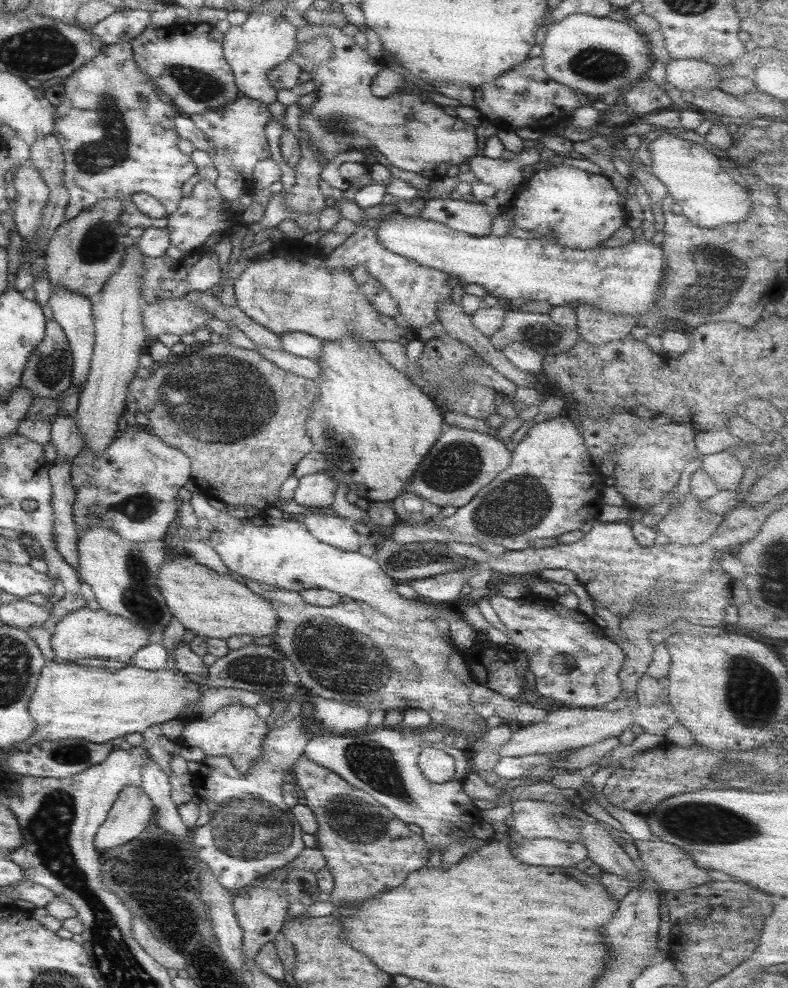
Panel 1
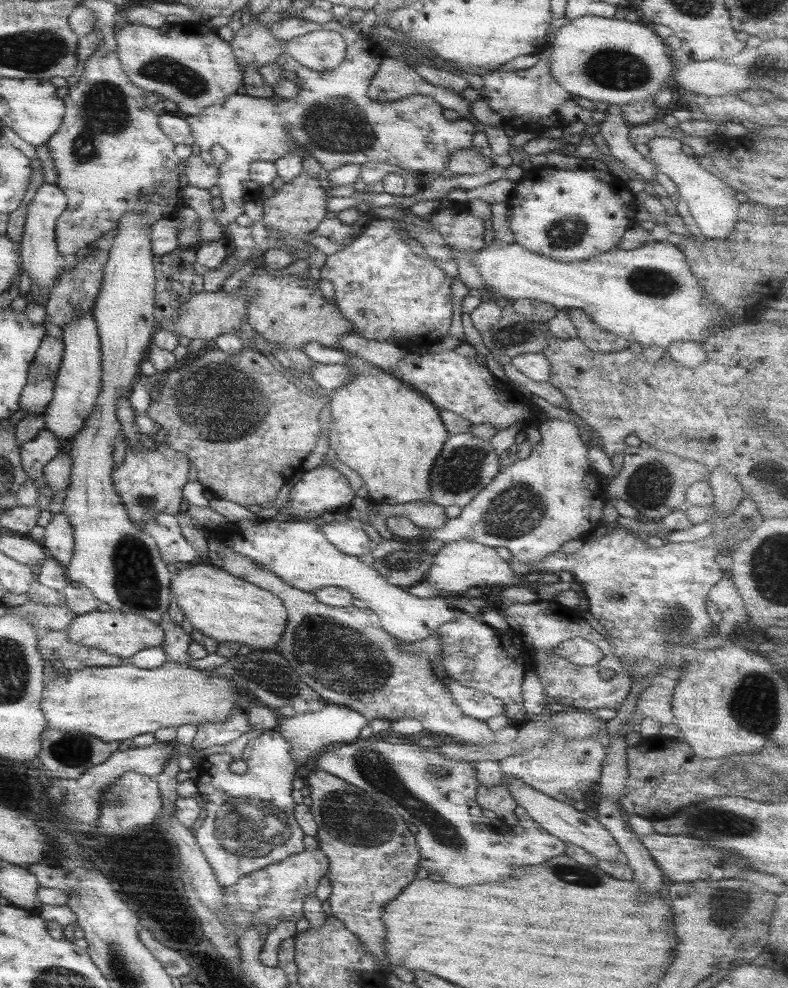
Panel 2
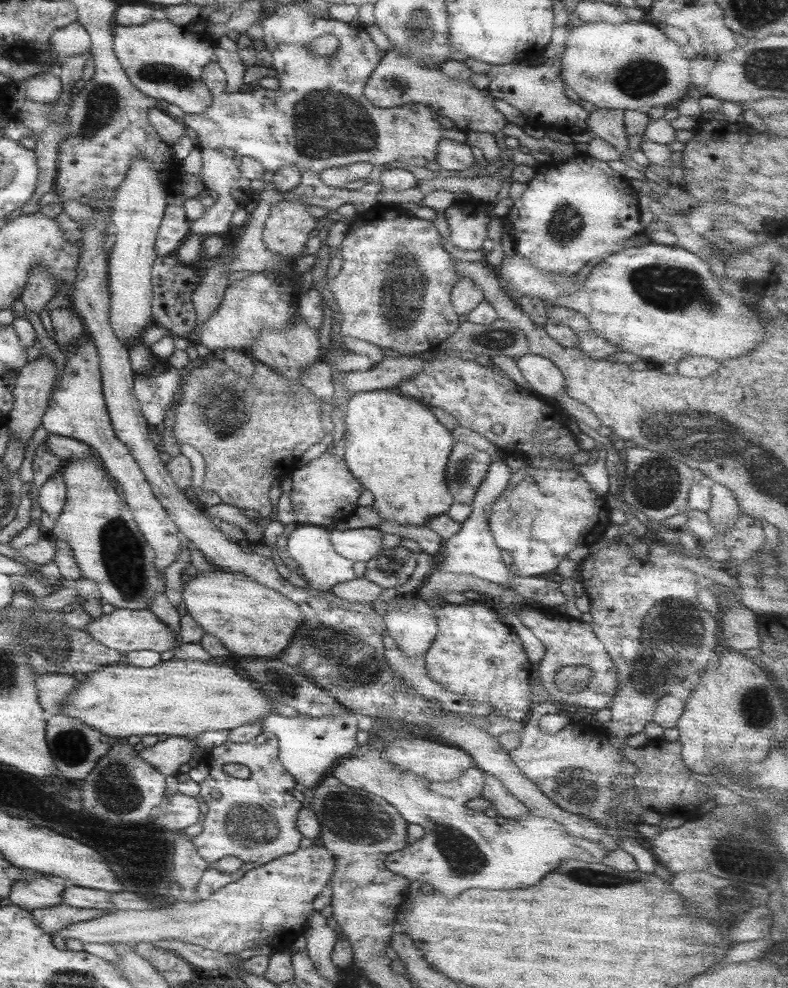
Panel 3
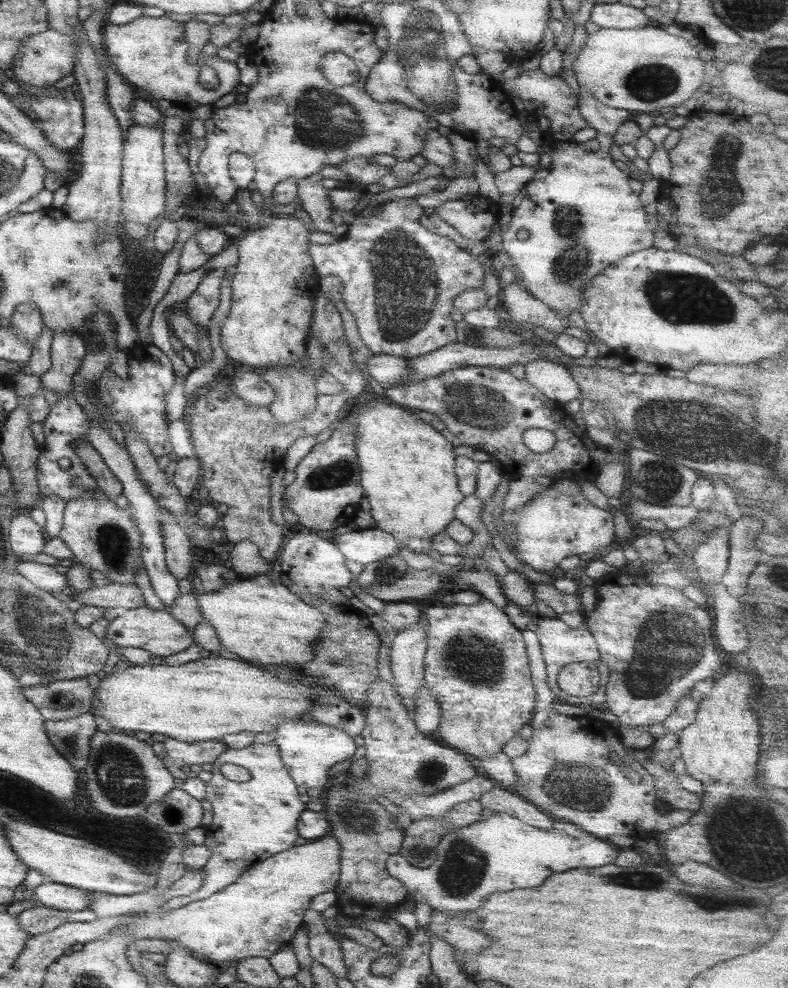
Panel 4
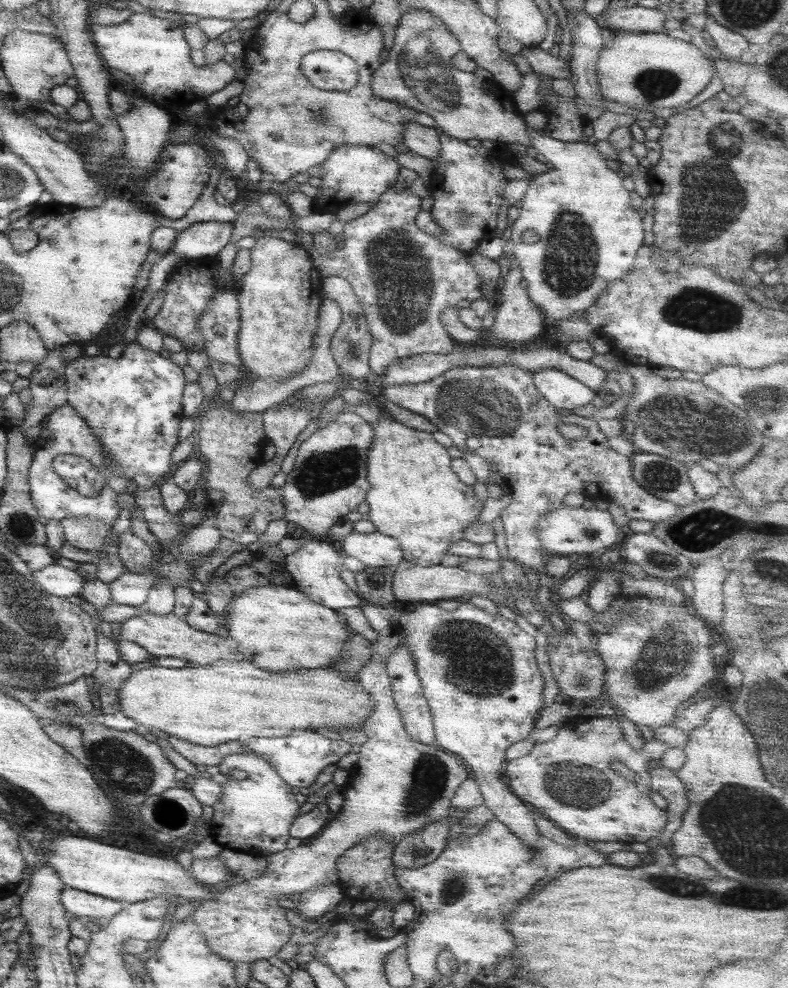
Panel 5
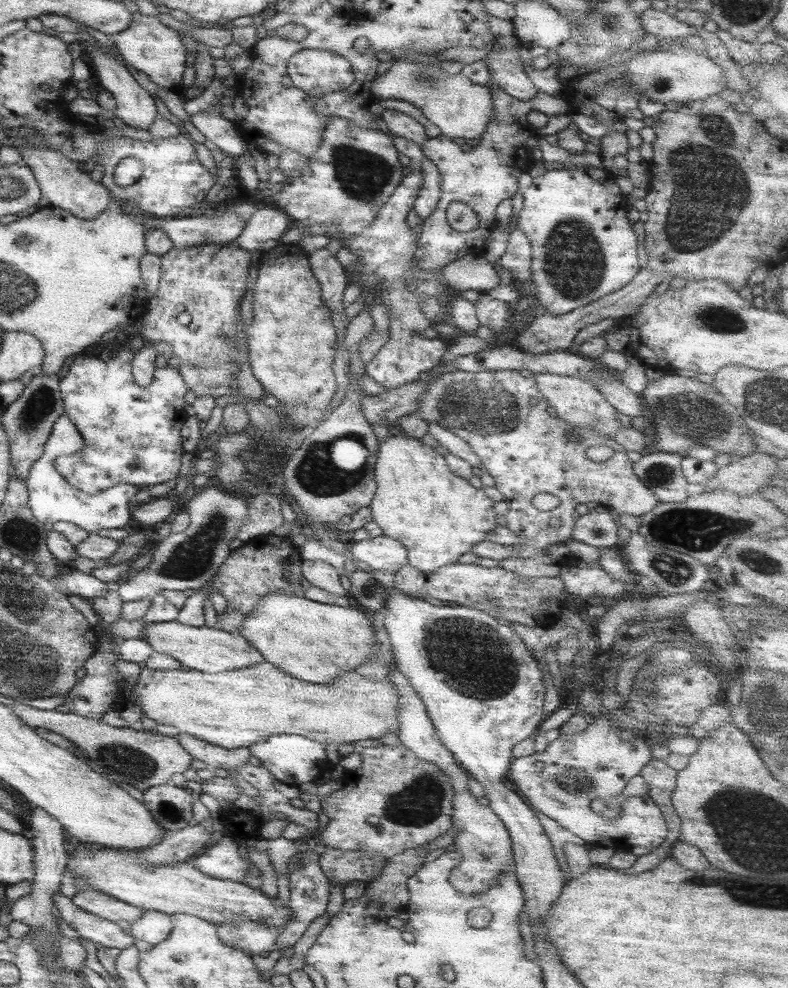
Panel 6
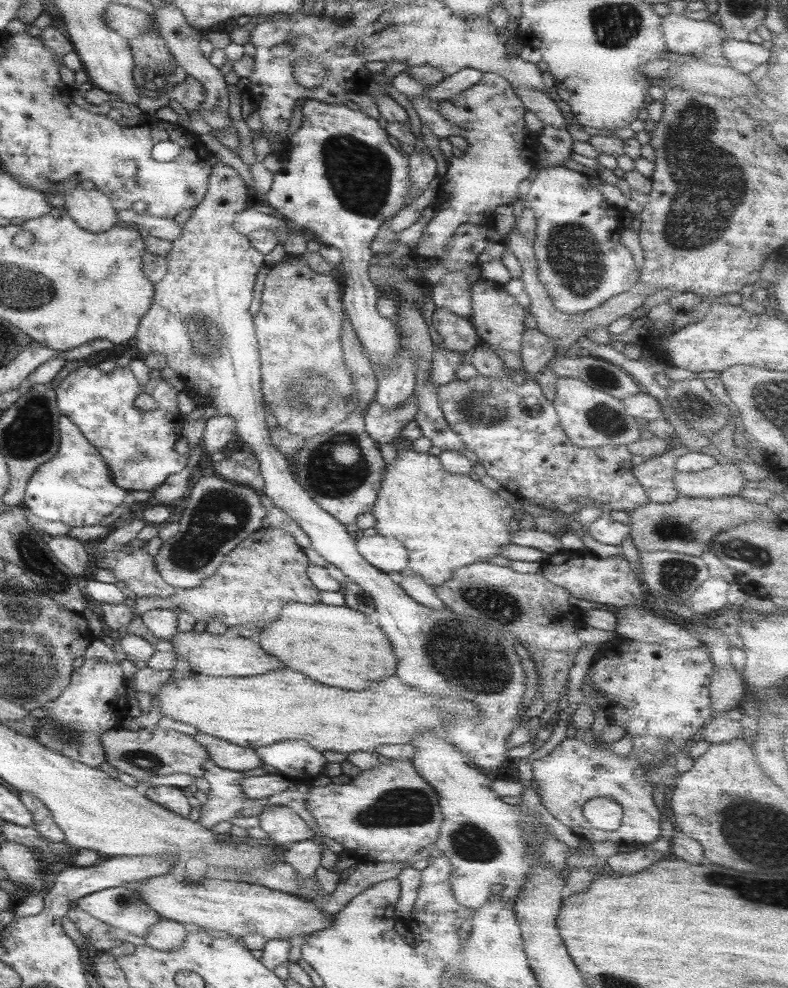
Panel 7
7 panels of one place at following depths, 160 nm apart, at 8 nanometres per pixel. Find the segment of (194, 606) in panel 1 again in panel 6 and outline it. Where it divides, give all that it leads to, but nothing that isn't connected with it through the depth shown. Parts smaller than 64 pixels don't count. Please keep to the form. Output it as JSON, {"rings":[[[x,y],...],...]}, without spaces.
{"rings":[[[269,593],[244,617],[238,634],[247,640],[265,662],[277,666],[297,680],[327,684],[344,672],[365,664],[375,650],[375,634],[369,615],[341,606],[319,604],[299,596]]]}

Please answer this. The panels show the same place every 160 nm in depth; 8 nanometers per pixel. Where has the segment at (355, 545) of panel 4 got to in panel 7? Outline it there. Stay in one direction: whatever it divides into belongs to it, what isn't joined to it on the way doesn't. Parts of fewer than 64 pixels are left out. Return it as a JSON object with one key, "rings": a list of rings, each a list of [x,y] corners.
{"rings":[[[357,534],[355,544],[359,556],[371,564],[371,567],[387,574],[406,572],[407,551],[397,539],[379,535],[360,536]]]}

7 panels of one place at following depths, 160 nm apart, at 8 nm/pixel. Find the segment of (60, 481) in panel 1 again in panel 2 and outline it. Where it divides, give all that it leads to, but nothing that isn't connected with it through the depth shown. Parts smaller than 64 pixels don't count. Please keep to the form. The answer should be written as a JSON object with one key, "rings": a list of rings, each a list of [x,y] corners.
{"rings":[[[62,512],[51,514],[51,520],[43,527],[43,537],[39,540],[47,557],[67,566],[72,556],[73,535],[71,525]]]}

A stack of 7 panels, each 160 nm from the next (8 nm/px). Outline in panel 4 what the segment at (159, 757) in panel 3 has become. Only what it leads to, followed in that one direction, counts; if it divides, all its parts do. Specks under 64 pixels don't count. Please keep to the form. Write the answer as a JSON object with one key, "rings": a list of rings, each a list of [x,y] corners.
{"rings":[[[165,737],[162,743],[165,755],[160,759],[174,776],[179,776],[180,765],[202,764],[209,767],[227,747],[221,740],[187,743]]]}

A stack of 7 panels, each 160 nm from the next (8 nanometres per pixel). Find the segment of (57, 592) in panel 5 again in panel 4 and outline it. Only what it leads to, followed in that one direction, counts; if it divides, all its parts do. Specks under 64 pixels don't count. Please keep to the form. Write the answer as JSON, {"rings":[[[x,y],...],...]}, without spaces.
{"rings":[[[17,562],[15,572],[21,574],[35,588],[45,593],[68,591],[65,575],[57,570],[37,562]]]}

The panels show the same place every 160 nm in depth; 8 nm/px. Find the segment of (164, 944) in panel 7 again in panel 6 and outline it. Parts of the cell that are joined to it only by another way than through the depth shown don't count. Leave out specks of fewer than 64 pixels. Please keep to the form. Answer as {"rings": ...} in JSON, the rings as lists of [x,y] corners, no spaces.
{"rings":[[[144,910],[135,922],[130,923],[130,935],[153,946],[167,938],[171,927],[170,915]]]}

